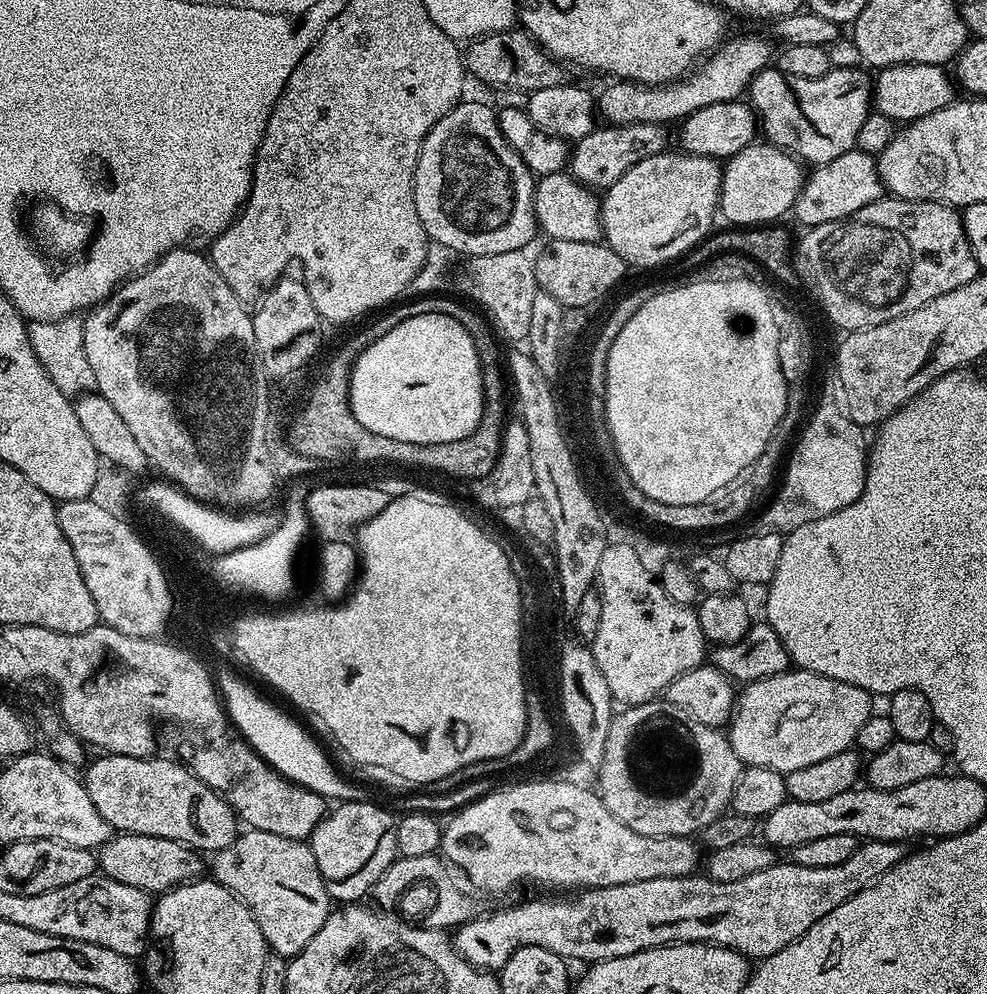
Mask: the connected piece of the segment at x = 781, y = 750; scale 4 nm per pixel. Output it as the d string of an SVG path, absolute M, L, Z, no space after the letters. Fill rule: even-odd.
M789 670L745 683L743 688L727 725L726 735L734 746L734 754L738 754L744 766L769 768L785 774L802 770L802 766L810 766L814 762L822 762L822 758L849 751L855 745L858 730L862 730L862 726L874 715L874 700L866 690L850 686L850 682L838 682L813 672Z

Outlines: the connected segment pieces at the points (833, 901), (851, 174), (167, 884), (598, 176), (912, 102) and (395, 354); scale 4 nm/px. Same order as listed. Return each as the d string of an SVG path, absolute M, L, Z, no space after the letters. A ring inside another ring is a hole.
M866 840L857 843L854 854L850 854L850 858L846 858L846 862L838 862L838 866L798 866L791 862L785 862L785 864L777 862L771 864L766 870L758 870L758 874L750 874L750 878L741 878L739 882L718 882L707 874L693 874L678 878L650 878L646 882L630 882L609 888L590 888L573 895L576 896L573 900L528 900L525 904L514 904L510 908L500 908L497 912L490 913L489 916L477 915L475 918L467 920L465 924L455 929L454 943L458 954L462 954L462 958L466 958L466 962L485 970L500 969L508 961L510 954L514 954L514 950L518 950L522 946L542 946L542 950L550 950L550 954L558 954L565 962L573 962L572 960L599 962L610 958L622 958L626 954L638 954L642 950L650 950L667 944L702 942L703 944L715 944L722 948L733 948L735 952L741 952L744 956L759 962L767 956L778 954L778 950L782 950L790 942L794 942L802 934L806 934L806 930L810 930L810 926L814 926L814 922L826 918L826 914L830 914L830 910L834 910L834 906L842 906L842 902L846 902L864 888L870 887L874 881L882 878L882 874L890 871L899 860L904 859L905 855L906 848L903 843L894 840Z
M853 150L834 158L834 162L813 167L807 173L802 190L796 199L791 215L796 216L805 229L822 226L826 222L838 222L852 216L862 206L870 206L885 195L884 183L880 181L880 172L876 168L875 155Z
M128 832L113 835L98 850L98 868L103 875L149 894L167 892L177 884L187 884L189 880L197 879L203 873L200 871L206 868L205 861L203 864L200 859L199 851L178 841Z
M632 123L619 125L603 125L598 126L594 131L578 140L571 149L569 155L569 173L575 177L577 181L585 187L590 187L594 190L606 190L614 182L620 180L622 174L630 170L634 165L637 165L644 158L653 157L667 149L669 129L658 123Z
M895 64L889 68L879 69L874 76L872 103L875 111L897 122L911 122L918 118L926 118L926 114L934 114L934 110L942 110L950 106L957 98L958 88L949 69L938 64Z
M418 312L406 318L394 326L394 330L382 334L382 338L374 341L352 363L352 374L348 378L348 404L354 418L358 418L366 430L398 442L437 444L466 438L484 416L484 383L476 346L477 341L472 339L472 335L445 312Z

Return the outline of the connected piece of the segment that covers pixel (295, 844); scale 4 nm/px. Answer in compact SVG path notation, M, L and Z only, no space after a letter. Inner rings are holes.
M244 830L225 849L215 853L211 860L211 879L226 886L226 890L236 895L248 907L250 914L254 914L258 930L262 930L264 935L264 943L275 955L285 958L297 956L308 945L310 938L314 938L314 934L322 930L330 911L330 897L322 874L318 870L318 862L314 862L312 849L305 841L291 840L272 833Z

